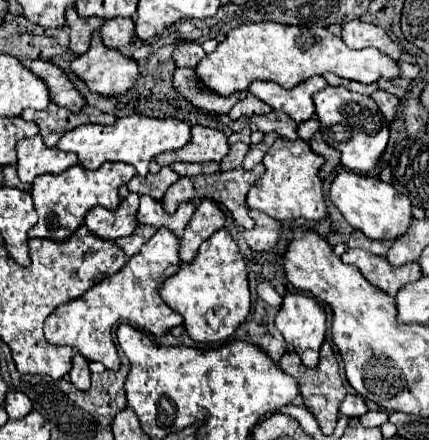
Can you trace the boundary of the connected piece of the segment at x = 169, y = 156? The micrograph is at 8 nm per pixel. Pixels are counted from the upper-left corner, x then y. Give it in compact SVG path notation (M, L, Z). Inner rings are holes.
M202 125L192 127L192 139L176 151L160 153L154 157L154 161L164 167L172 165L176 161L188 161L188 163L202 163L202 161L220 161L228 153L228 137L220 129L210 129Z

